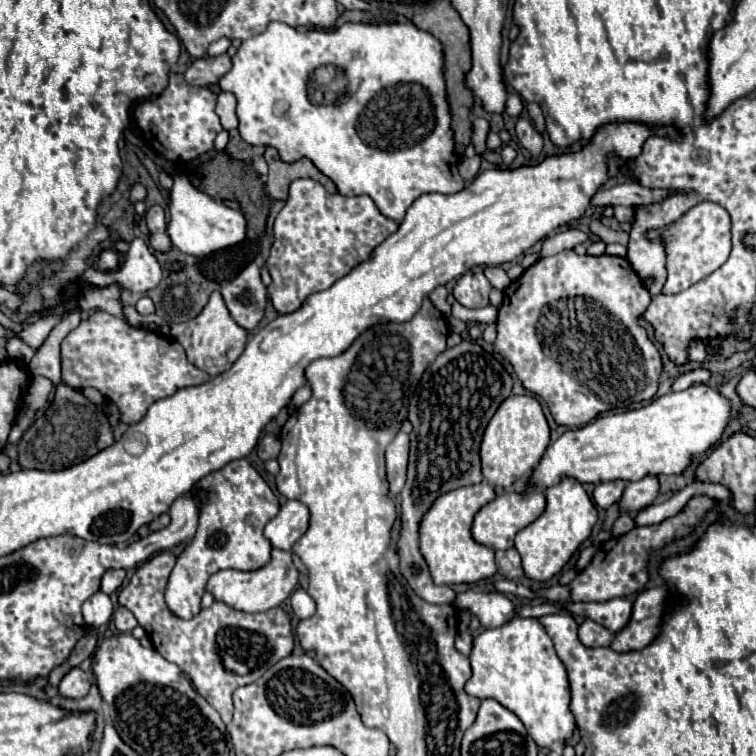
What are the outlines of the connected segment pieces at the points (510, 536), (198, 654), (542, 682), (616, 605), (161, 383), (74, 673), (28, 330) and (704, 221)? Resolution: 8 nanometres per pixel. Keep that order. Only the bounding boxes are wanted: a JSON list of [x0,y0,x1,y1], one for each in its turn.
[[473,493,547,549],[119,551,295,725],[465,617,575,749],[567,599,633,633],[61,311,211,425],[59,667,89,697],[21,315,59,349],[649,203,731,293]]

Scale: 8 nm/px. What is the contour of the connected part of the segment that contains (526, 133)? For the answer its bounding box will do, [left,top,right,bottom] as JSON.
[515,117,543,157]

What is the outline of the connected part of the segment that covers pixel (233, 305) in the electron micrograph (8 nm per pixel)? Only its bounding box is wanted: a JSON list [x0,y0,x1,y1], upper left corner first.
[221,263,267,331]

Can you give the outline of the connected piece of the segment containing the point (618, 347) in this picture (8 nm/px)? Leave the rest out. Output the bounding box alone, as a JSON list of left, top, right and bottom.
[495,249,663,429]

